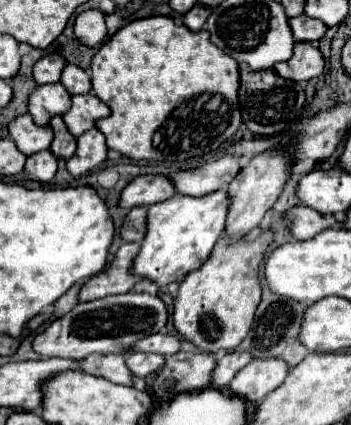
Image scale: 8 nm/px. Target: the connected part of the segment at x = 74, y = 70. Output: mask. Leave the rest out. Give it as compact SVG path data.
M66 65L62 71L62 85L68 89L70 95L78 95L78 93L90 93L92 91L92 83L88 73L78 67L78 65Z

